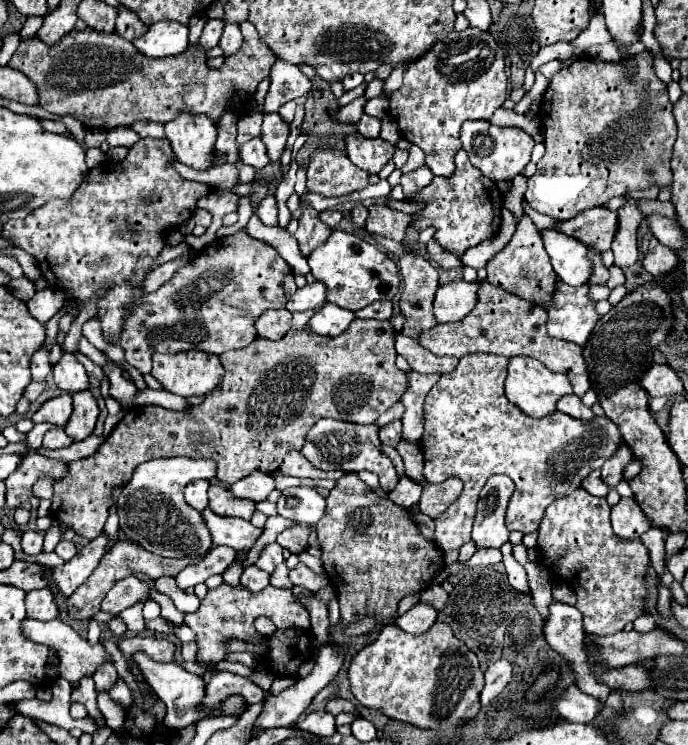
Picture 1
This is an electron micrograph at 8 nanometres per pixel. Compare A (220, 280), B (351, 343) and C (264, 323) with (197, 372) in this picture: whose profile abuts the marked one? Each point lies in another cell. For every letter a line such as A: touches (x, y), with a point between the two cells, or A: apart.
A: touches (179, 351)
B: touches (220, 378)
C: apart

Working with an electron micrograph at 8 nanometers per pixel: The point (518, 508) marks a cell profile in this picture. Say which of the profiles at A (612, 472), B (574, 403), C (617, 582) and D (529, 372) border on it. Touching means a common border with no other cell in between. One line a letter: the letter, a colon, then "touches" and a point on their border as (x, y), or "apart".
A: touches (610, 456)
B: touches (574, 416)
C: touches (552, 502)
D: touches (516, 404)

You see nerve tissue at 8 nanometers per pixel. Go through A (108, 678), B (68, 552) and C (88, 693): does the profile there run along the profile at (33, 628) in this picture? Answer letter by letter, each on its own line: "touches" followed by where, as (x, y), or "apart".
A: touches (99, 665)
B: apart
C: touches (84, 676)

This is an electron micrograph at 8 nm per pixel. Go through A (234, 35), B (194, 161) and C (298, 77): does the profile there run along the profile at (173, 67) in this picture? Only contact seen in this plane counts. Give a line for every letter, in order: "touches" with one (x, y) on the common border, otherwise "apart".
A: touches (242, 42)
B: touches (194, 113)
C: touches (271, 67)

